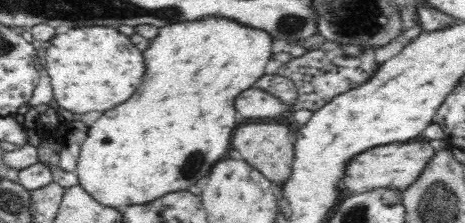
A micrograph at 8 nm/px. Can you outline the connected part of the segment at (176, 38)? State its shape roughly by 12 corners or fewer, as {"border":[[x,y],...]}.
{"border":[[219,16],[160,27],[143,87],[89,128],[99,203],[195,185],[273,54]]}

